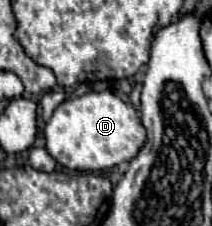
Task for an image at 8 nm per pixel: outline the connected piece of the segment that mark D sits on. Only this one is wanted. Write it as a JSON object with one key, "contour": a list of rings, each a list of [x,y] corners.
{"contour":[[[107,89],[101,93],[91,91],[61,103],[45,125],[45,141],[47,151],[67,169],[105,171],[123,161],[131,161],[141,145],[145,145],[147,137],[129,95],[117,89]]]}

